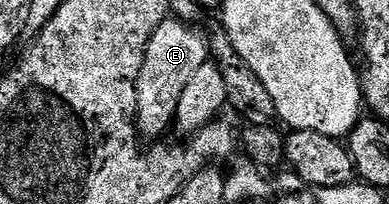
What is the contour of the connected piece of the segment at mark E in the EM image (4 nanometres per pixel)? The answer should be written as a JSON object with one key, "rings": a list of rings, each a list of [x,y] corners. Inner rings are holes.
{"rings":[[[166,19],[155,27],[155,35],[151,35],[151,43],[147,43],[143,67],[137,80],[137,131],[142,138],[164,138],[161,136],[174,124],[176,108],[187,83],[195,71],[210,60],[206,34],[196,33],[195,29],[192,24]]]}

